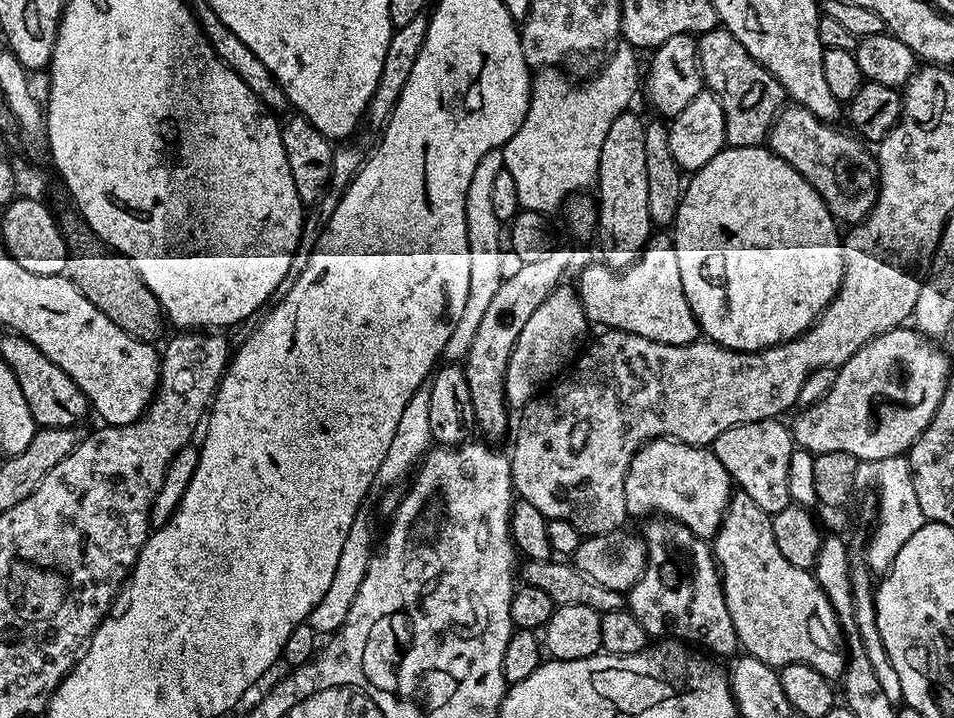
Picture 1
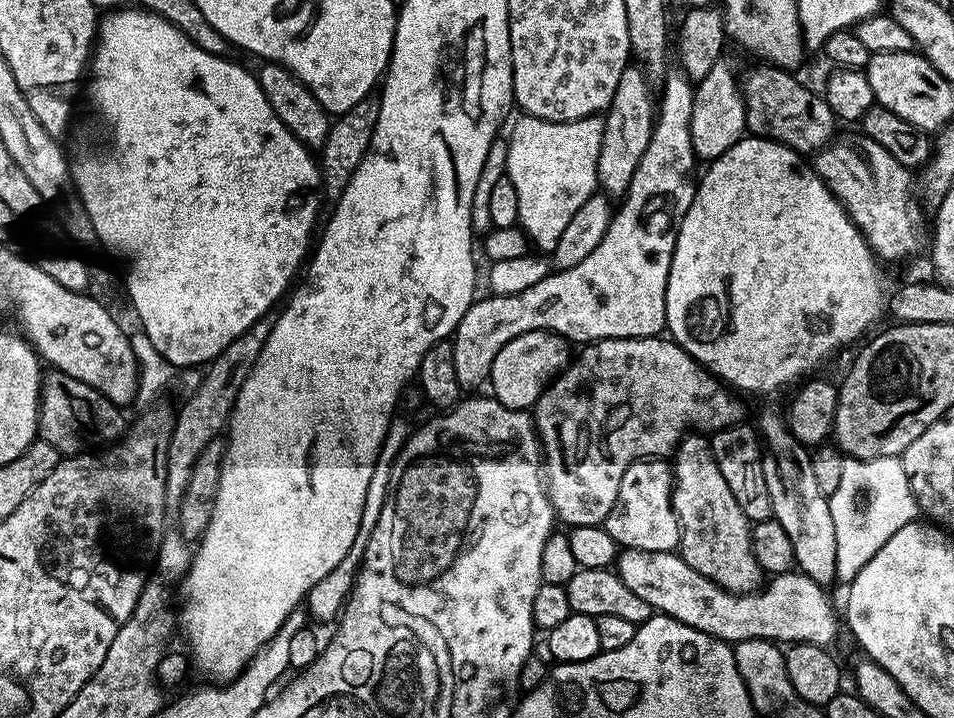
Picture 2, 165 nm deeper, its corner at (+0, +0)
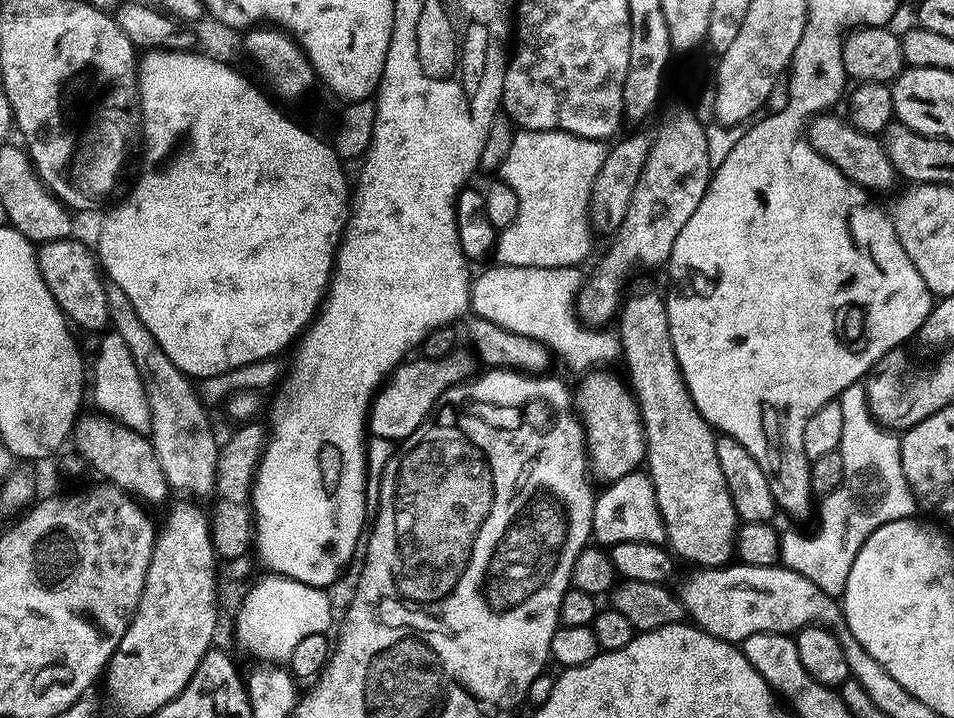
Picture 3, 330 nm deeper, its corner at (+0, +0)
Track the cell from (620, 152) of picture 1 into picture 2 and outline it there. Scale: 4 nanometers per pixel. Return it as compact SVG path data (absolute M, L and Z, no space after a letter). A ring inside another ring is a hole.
M630 66L622 70L622 78L618 78L618 90L614 90L614 98L603 113L604 133L596 178L599 187L609 197L623 197L630 180L634 178L634 170L638 170L638 162L642 162L642 154L646 154L646 146L650 146L654 123L654 92L652 96L651 87L653 85L642 67Z

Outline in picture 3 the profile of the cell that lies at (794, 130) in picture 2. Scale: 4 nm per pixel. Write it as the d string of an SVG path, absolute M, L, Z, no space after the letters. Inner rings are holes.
M816 114L811 117L812 125L807 125L808 141L834 166L844 171L844 176L850 178L863 188L873 193L888 192L898 181L898 173L890 154L884 148L883 139L871 132L863 132L852 125L852 121L843 115Z

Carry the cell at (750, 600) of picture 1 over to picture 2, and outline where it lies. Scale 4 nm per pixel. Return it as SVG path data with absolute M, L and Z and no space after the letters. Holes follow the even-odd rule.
M688 434L675 449L674 483L672 485L672 509L680 523L680 546L678 554L698 574L710 578L727 592L755 592L761 587L762 569L754 558L752 549L752 530L744 506L739 504L726 482L722 478L722 470L718 470L718 462L712 457L712 445L709 437L704 434Z

